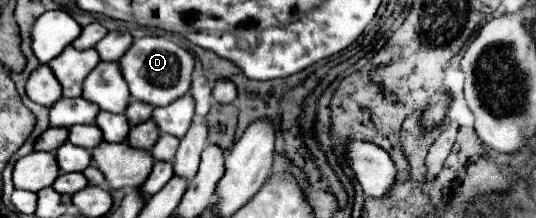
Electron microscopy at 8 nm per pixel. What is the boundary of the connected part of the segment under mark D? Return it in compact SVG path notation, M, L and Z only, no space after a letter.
M141 37L133 41L127 53L119 59L119 69L129 85L131 97L137 101L145 101L153 107L165 107L175 99L183 97L189 91L193 67L195 61L191 53L165 37Z

